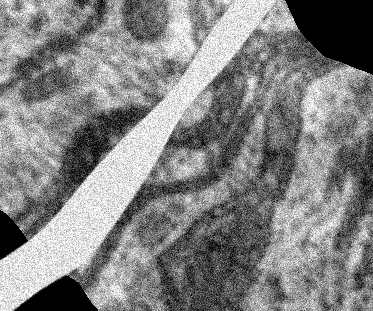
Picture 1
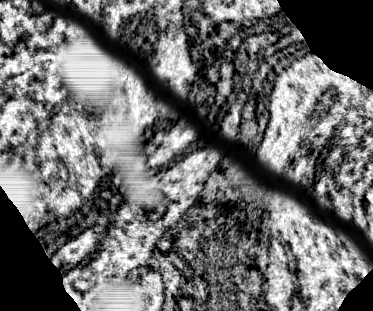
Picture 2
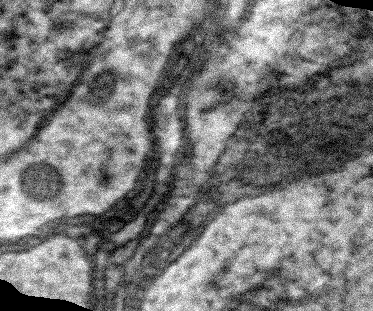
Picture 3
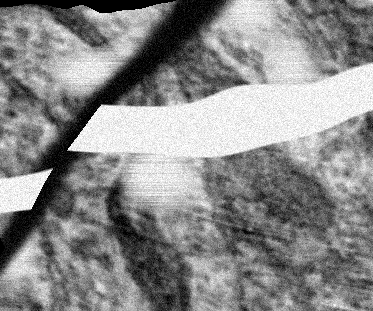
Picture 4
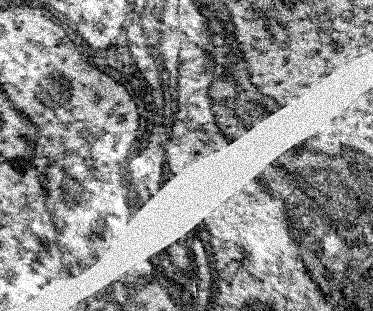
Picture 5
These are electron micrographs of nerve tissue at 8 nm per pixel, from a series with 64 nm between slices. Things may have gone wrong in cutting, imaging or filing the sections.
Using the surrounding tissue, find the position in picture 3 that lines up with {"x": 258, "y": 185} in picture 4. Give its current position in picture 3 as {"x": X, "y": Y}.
{"x": 281, "y": 148}

